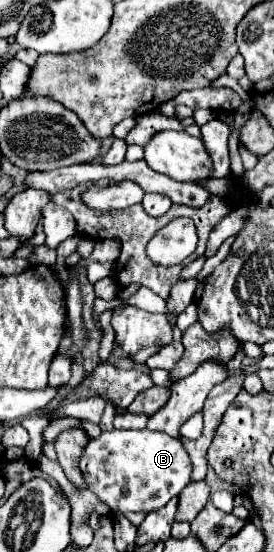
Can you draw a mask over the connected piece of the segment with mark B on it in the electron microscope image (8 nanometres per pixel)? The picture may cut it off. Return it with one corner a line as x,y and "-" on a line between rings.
103,431
99,437
89,439
81,455
81,473
101,501
105,501
113,513
129,511
155,511
171,497
177,497
181,489
191,481
191,459
179,437
167,433
143,431

